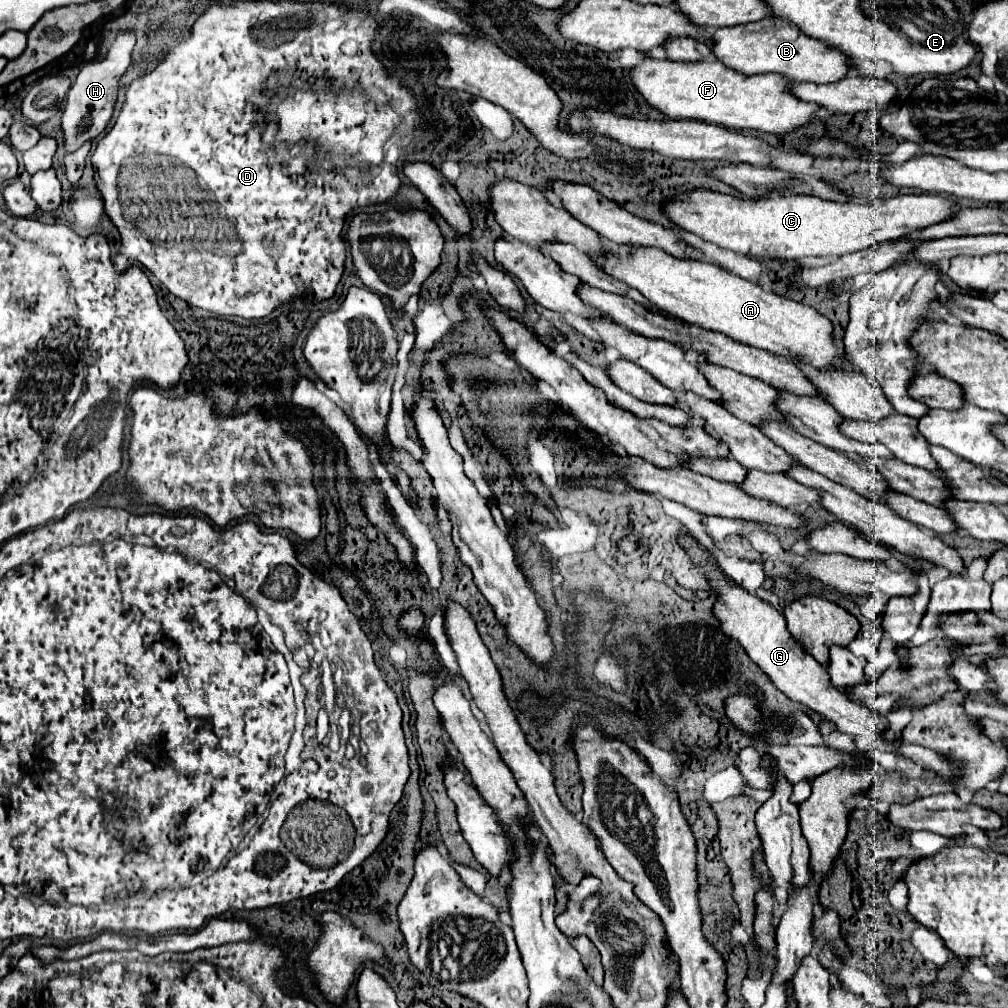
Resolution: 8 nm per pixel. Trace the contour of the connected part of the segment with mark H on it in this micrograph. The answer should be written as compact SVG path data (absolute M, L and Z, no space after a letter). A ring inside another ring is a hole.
M121 32L117 36L117 40L113 42L109 54L105 56L105 60L97 62L97 64L87 64L75 78L75 82L71 84L69 92L67 92L67 104L61 116L61 134L63 134L63 144L65 144L65 152L71 154L75 152L75 148L81 148L83 142L97 138L109 124L111 116L113 116L113 106L117 102L117 88L119 88L119 78L123 76L123 72L129 68L131 64L131 50L135 46L135 34L133 32ZM91 116L93 124L87 132L77 134L77 124L85 118Z

